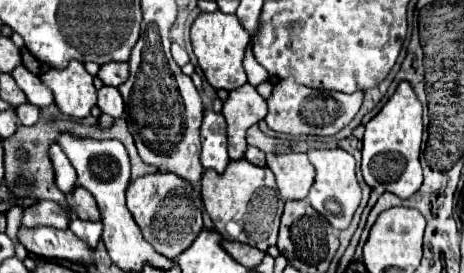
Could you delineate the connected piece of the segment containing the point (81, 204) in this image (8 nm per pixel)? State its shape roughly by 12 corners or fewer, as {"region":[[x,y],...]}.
{"region":[[76,186],[72,212],[86,220],[100,220],[92,194]]}

